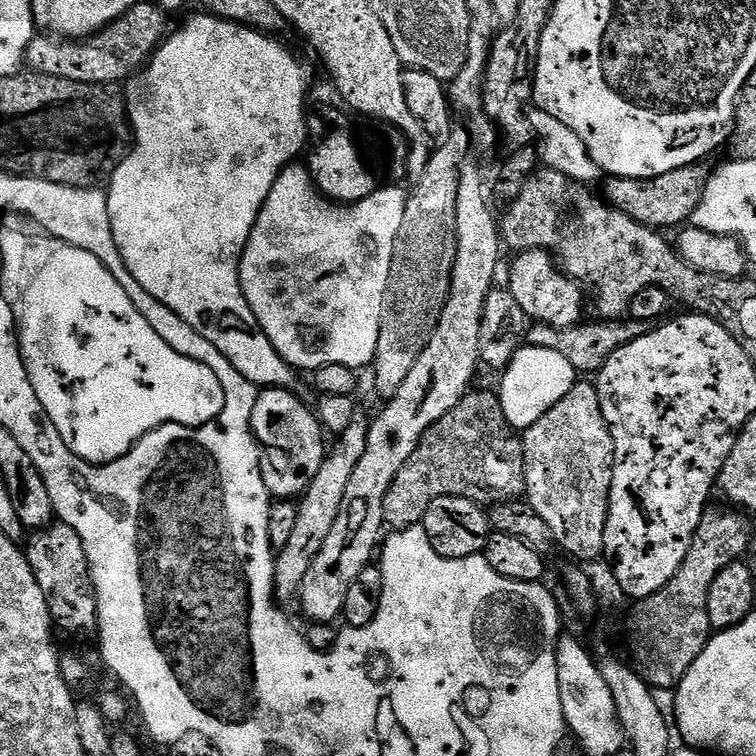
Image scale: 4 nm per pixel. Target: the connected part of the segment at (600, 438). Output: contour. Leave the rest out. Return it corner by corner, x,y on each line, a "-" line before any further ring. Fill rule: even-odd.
577,382
568,394
542,418
522,432
524,442
524,490
526,503
550,526
550,534
573,556
573,561
601,559
604,550
604,531
608,517
610,486
614,478
616,447
612,431
602,414
602,402
598,402
595,383

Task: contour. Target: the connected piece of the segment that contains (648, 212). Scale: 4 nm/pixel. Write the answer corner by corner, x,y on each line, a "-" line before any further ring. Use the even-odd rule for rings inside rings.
701,162
682,166
678,170
670,170
670,174
662,174
649,180
612,178
607,181
609,183
607,199
616,211
624,212
648,228
665,230
664,228
677,227
676,229
679,229
687,225
691,221
694,210
698,210
709,175
709,165

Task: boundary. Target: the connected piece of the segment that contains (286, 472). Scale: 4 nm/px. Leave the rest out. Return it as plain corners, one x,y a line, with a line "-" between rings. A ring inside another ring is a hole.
266,388
257,395
252,415
252,432
266,453
264,484
276,498
299,497
310,486
326,455
326,433
316,413
286,388

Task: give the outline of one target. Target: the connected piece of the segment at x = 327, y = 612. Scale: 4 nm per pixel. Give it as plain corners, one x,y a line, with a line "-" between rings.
471,162
461,164
456,194
456,257
450,282
450,294
446,298
446,306
442,310
438,330
434,330
430,342
426,342
426,350
418,354
418,362
414,362
410,374
406,374
406,382
398,386
398,394
387,397
385,404
388,405
381,410
380,416
371,417
366,438
366,451
362,454
362,459
358,461
358,466
354,466
354,474
350,474
350,482
346,485
346,495
342,497
342,510
338,510
338,518
330,530
330,535
327,536
326,542
322,542
322,550
318,550
318,558
314,558
314,566
310,566
310,574
306,574
300,587
298,605
300,604
301,610
310,619
317,620
320,624
328,624
331,620
341,619
350,585
354,583
354,578
358,578
358,574
362,574
362,570
366,570
373,563
378,552
378,545
382,540
380,531
385,531
386,528
384,523
386,490
390,490
394,478
398,478
398,470
402,470
402,466
406,466
407,460
410,459
410,454
418,450
418,442
422,442
426,430
430,430
430,426
434,426
434,422
438,422
442,414
450,414
450,410
458,406
458,402
473,387
472,379
476,376
476,368
481,367
478,354
478,330
482,326
484,303
496,284
496,268
502,262
498,216
497,213
492,213
487,199
489,200
486,195
486,180
484,184
483,178
480,177
479,166

